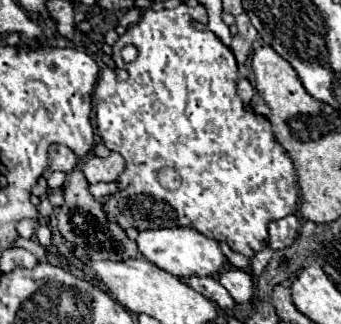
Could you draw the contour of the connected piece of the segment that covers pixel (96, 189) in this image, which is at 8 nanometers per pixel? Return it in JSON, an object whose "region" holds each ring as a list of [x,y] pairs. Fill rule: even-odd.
{"region":[[[100,182],[100,184],[90,184],[88,186],[88,190],[90,190],[90,194],[98,200],[98,202],[102,202],[102,198],[106,198],[108,194],[114,194],[116,190],[118,190],[118,184],[112,184],[112,182]]]}

